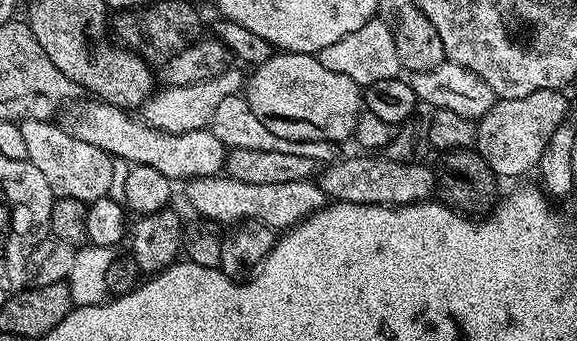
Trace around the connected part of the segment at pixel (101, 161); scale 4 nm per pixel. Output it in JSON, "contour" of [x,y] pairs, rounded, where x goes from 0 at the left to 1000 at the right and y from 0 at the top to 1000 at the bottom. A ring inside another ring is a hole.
{"contour":[[[40,355],[35,372],[50,472],[68,490],[94,581],[114,578],[153,595],[191,575],[196,551],[196,460],[147,419],[127,384],[104,378],[92,355]]]}

